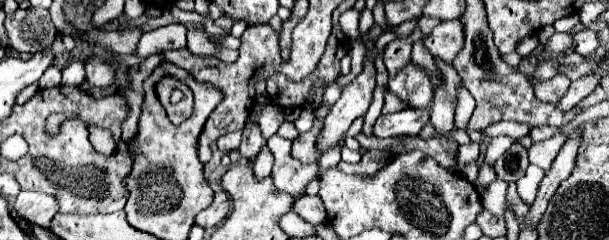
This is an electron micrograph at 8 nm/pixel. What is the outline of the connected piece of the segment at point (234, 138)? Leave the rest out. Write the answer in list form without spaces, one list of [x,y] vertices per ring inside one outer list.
[[[229,132],[217,140],[217,148],[219,148],[219,152],[227,154],[233,148],[239,148],[239,142],[241,142],[241,132]]]

